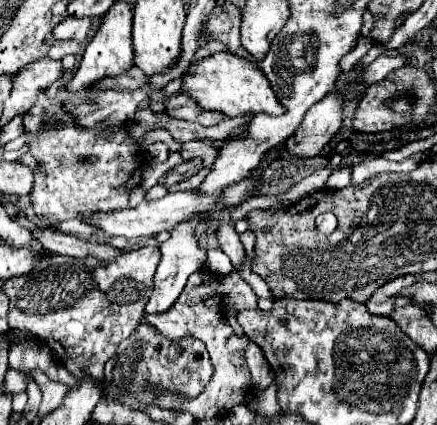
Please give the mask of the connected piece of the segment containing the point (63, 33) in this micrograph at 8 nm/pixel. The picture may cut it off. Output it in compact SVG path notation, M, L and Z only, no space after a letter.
M67 16L63 22L59 22L53 28L53 38L55 40L83 42L85 36L91 32L91 26L93 26L91 18L71 18L71 16Z

